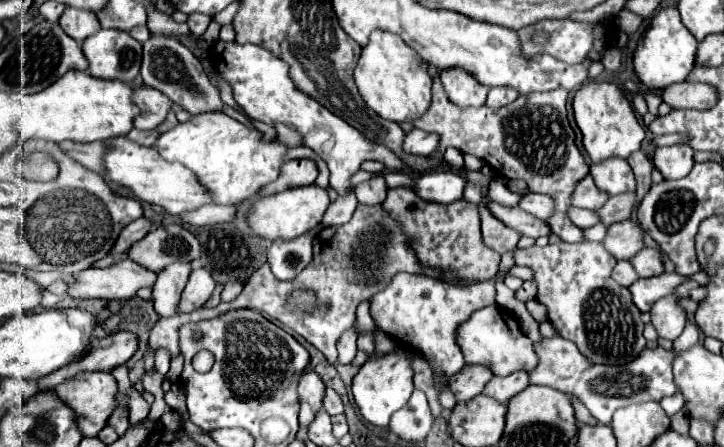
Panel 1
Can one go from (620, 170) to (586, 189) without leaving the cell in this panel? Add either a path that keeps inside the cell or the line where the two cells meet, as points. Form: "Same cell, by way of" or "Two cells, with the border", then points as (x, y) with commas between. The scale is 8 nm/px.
Two cells, with the border (589, 174), (592, 175), (592, 177), (594, 178), (597, 188), (603, 189), (606, 193), (609, 193), (611, 196)

